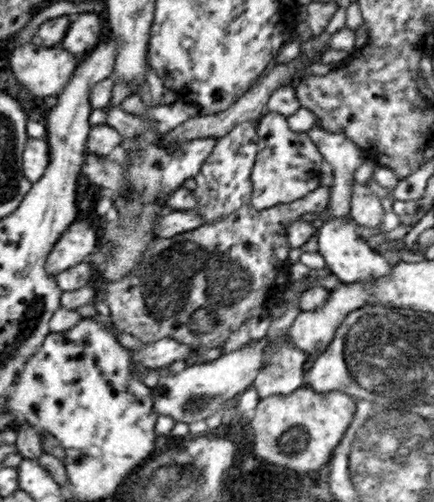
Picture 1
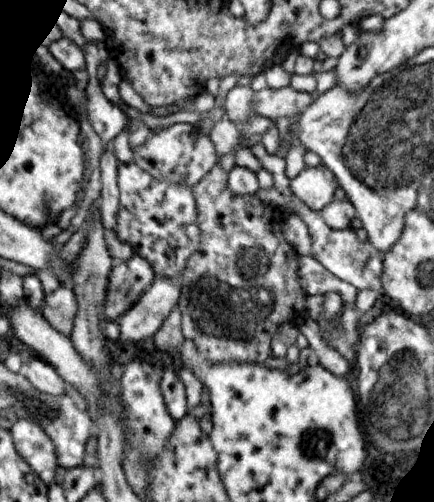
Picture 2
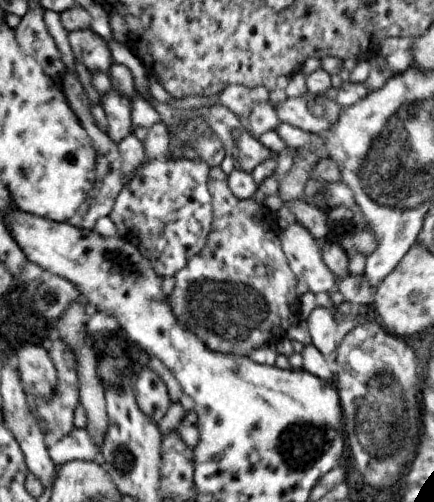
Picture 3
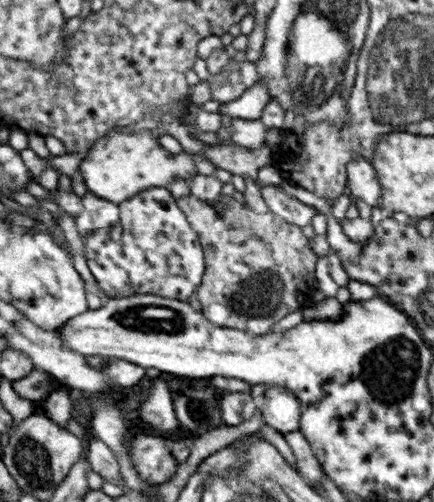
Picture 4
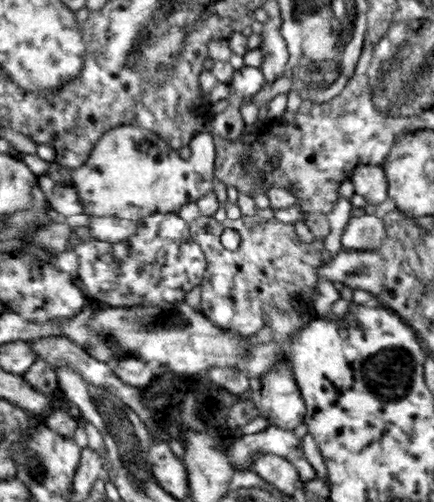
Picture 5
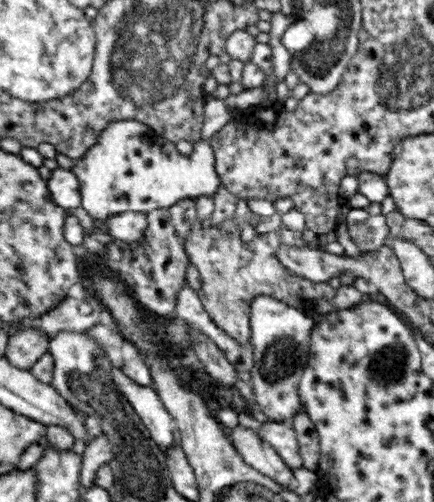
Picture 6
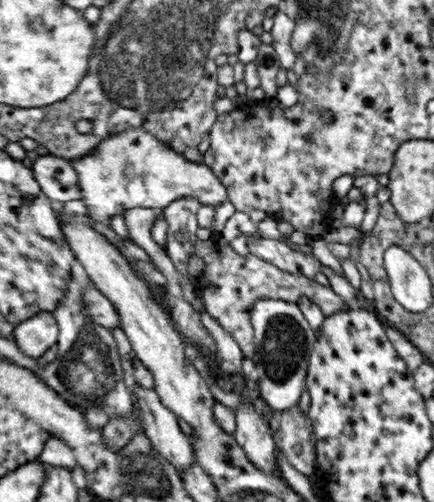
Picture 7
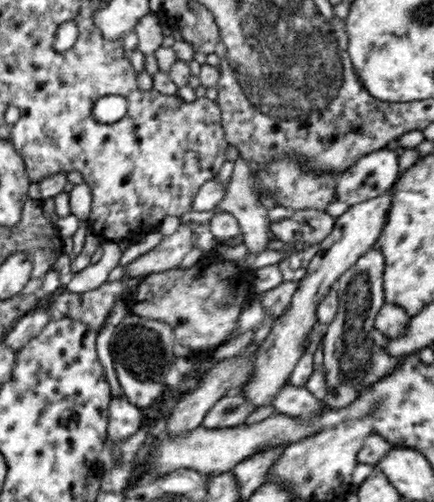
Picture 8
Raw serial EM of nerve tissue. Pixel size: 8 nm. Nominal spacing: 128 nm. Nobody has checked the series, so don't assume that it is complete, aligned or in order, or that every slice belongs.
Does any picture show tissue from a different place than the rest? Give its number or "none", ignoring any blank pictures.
none

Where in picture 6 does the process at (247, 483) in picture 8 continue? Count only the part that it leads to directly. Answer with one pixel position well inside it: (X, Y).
(145, 399)

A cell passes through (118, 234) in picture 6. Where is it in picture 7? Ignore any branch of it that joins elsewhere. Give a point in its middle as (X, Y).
(140, 221)

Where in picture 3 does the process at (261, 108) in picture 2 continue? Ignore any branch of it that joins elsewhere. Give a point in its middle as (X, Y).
(312, 114)

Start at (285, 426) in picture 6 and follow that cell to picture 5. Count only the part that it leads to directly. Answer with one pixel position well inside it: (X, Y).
(272, 440)

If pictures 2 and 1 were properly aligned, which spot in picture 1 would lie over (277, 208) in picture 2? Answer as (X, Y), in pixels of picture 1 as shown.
(287, 280)

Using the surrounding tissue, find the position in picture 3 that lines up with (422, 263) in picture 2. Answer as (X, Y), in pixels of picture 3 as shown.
(413, 285)

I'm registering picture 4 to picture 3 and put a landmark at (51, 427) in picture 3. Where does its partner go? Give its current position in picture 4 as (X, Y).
(169, 491)

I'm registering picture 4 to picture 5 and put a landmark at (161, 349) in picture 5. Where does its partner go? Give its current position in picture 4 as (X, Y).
(159, 349)

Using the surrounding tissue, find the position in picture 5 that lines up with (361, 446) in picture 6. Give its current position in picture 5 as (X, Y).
(362, 443)

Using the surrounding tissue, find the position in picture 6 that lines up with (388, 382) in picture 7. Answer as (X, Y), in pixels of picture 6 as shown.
(400, 379)

